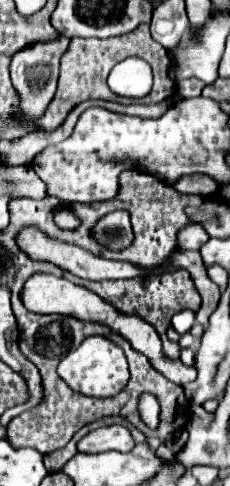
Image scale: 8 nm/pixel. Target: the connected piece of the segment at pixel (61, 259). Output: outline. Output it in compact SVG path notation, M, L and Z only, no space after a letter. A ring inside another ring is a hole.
M26 228L26 230L22 230L22 232L16 236L16 242L18 242L18 246L20 246L30 258L54 262L54 264L58 264L60 268L66 268L66 270L70 270L72 274L76 274L76 276L80 276L80 278L86 278L86 280L128 279L134 278L134 276L144 276L144 274L148 274L145 270L140 270L138 266L134 266L134 264L106 260L106 258L94 256L94 254L90 254L90 252L78 248L78 246L52 240L52 238L48 238L46 234L42 234L42 232L36 230L36 228Z

